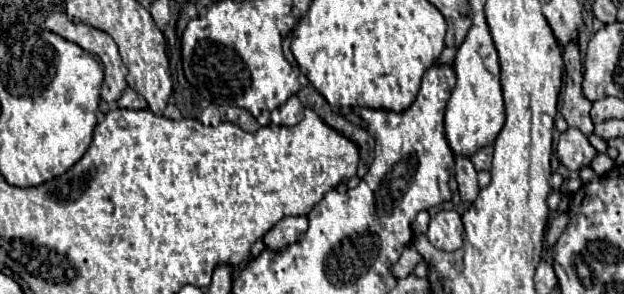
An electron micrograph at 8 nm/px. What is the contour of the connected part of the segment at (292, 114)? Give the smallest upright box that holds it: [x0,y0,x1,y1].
[270,95,304,126]

